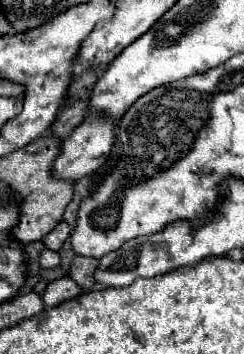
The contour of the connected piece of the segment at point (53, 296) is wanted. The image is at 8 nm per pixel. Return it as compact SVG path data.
M63 276L63 278L47 284L47 288L43 292L43 302L45 302L45 306L57 306L79 294L81 294L81 288L69 276Z

